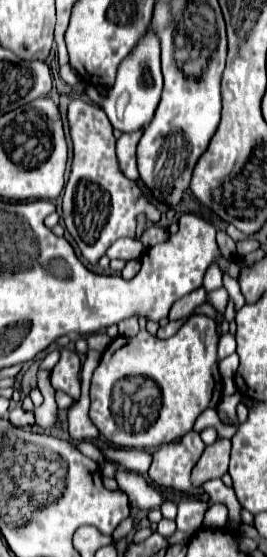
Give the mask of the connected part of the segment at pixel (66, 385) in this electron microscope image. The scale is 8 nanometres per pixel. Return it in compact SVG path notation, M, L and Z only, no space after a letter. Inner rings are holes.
M64 349L60 361L52 369L52 387L68 393L72 399L80 395L80 359L74 351Z

